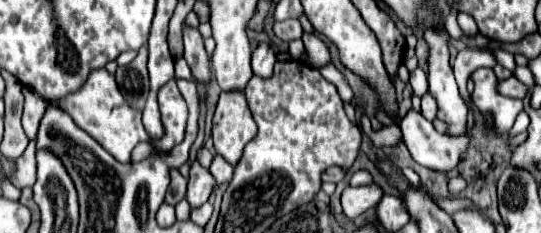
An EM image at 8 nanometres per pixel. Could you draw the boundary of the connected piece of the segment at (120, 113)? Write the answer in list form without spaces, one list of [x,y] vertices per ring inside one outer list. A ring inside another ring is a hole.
[[[107,69],[91,71],[89,79],[83,83],[81,91],[77,91],[77,93],[73,91],[65,99],[51,101],[51,105],[69,113],[77,127],[87,131],[99,145],[103,145],[121,163],[131,161],[129,155],[139,141],[149,141],[149,137],[143,129],[141,111],[131,109],[131,106],[123,99],[115,77],[111,73],[107,73]]]

